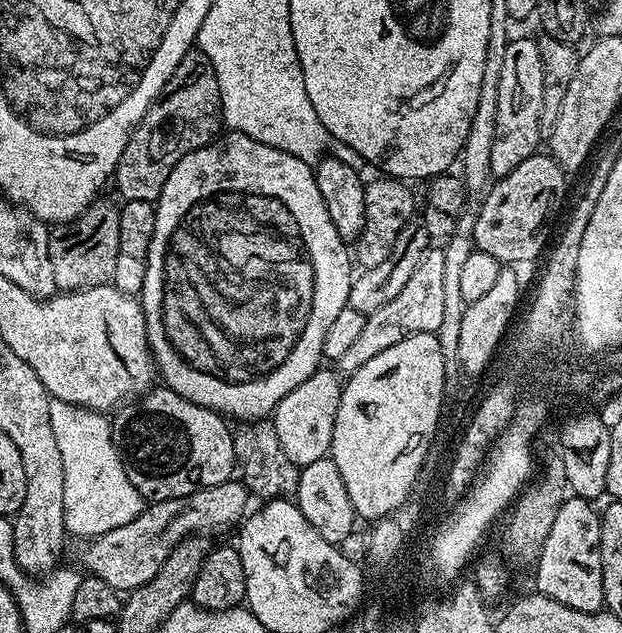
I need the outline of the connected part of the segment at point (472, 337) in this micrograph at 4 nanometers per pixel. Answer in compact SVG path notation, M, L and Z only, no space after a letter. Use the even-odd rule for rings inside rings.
M500 269L497 273L497 282L482 297L477 297L477 301L466 304L464 316L461 318L461 333L457 346L459 366L464 376L481 374L500 354L501 344L521 303L519 275L515 271L518 270Z

